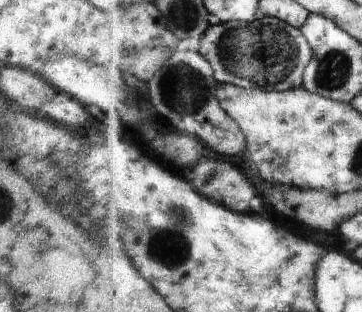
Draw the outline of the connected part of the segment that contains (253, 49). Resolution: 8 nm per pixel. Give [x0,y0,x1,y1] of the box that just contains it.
[199,17,314,90]

